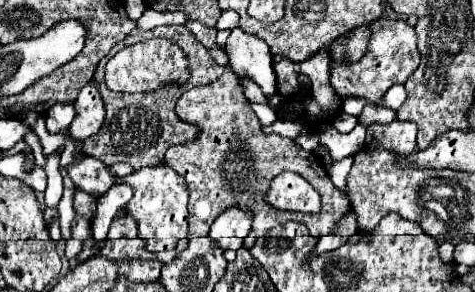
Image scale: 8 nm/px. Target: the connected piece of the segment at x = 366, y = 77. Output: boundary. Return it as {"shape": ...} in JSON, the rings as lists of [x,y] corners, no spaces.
{"shape":[[[376,19],[368,23],[368,27],[372,29],[372,39],[360,63],[332,63],[332,51],[326,49],[330,59],[330,85],[340,97],[354,95],[364,97],[368,103],[378,103],[388,87],[392,87],[394,83],[404,83],[408,79],[408,75],[420,63],[420,53],[416,49],[416,33],[412,27],[408,27],[406,21]]]}

